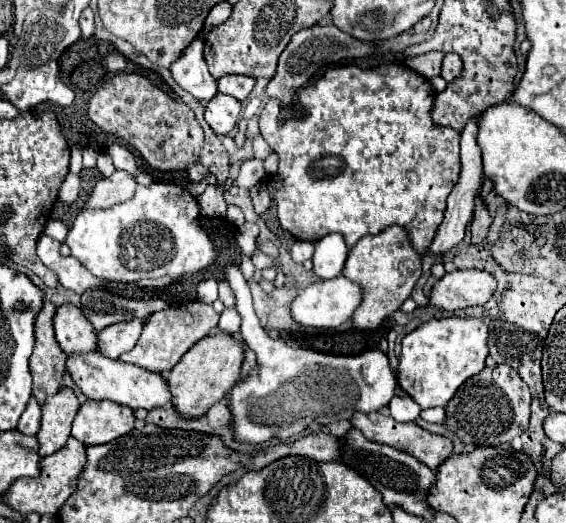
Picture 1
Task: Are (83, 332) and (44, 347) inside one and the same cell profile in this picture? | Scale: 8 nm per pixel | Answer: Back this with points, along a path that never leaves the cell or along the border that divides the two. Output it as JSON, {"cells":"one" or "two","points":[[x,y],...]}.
{"cells":"two","points":[[57,307],[55,317],[52,320],[55,339],[57,339],[57,343],[65,352],[65,355],[68,356]]}

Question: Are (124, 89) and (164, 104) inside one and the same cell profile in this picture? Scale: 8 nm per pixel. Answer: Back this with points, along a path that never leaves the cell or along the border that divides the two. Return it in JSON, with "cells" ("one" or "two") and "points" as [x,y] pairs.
{"cells":"one","points":[[147,93]]}

